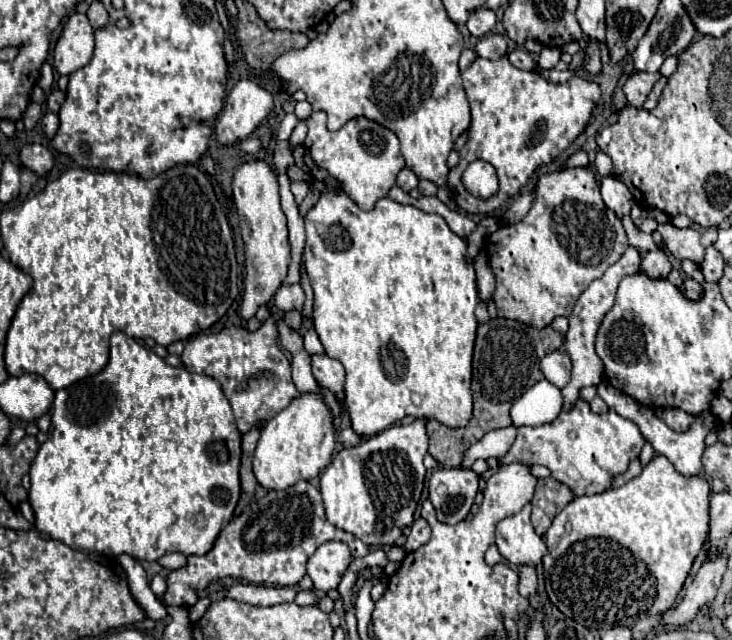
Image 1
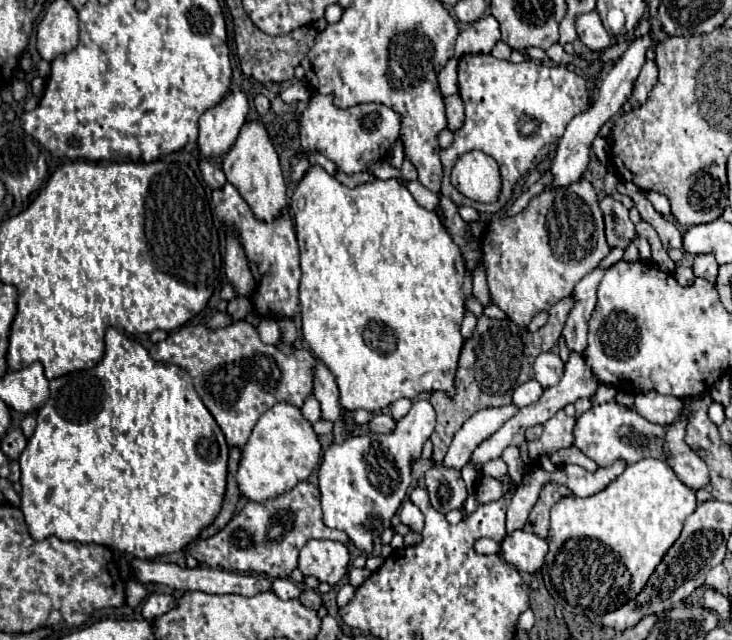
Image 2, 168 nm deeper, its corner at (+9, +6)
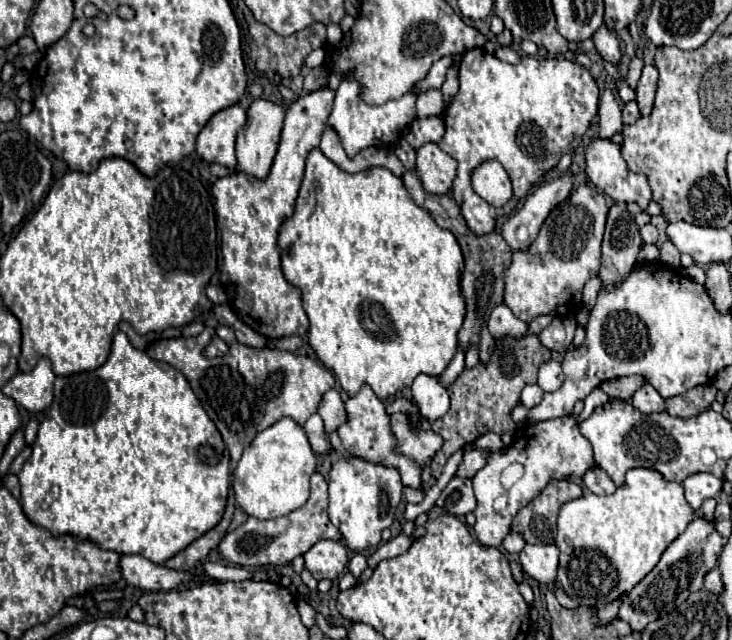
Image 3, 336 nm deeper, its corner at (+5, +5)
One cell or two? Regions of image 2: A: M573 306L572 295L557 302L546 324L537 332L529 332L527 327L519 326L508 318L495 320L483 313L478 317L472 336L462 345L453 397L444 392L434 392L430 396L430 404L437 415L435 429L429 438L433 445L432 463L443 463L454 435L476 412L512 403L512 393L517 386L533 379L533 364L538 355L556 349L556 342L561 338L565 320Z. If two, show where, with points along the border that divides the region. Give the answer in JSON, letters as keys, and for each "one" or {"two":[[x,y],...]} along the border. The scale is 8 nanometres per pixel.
{"A":"one"}

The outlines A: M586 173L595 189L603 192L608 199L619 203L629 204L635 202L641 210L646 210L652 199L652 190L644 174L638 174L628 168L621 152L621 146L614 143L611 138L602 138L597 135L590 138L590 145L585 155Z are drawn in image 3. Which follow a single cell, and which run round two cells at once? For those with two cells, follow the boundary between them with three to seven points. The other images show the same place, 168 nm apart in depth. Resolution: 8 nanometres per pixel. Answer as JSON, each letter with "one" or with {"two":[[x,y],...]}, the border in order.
{"A":"one"}

